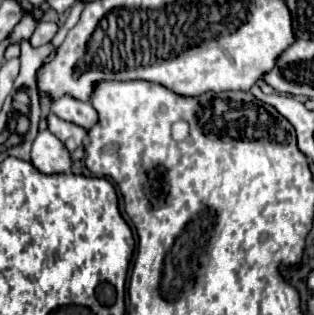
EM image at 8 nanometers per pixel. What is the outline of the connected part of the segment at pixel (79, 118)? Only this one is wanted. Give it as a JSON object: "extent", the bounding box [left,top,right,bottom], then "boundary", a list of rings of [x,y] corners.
{"extent":[50,96,98,130],"boundary":[[[62,96],[60,100],[52,100],[50,110],[52,110],[58,118],[62,118],[62,120],[66,120],[66,122],[74,122],[74,124],[86,128],[86,130],[88,130],[90,126],[94,126],[96,120],[98,120],[98,114],[96,114],[96,110],[92,108],[90,102],[76,100],[76,98],[72,98],[72,96]]]}

